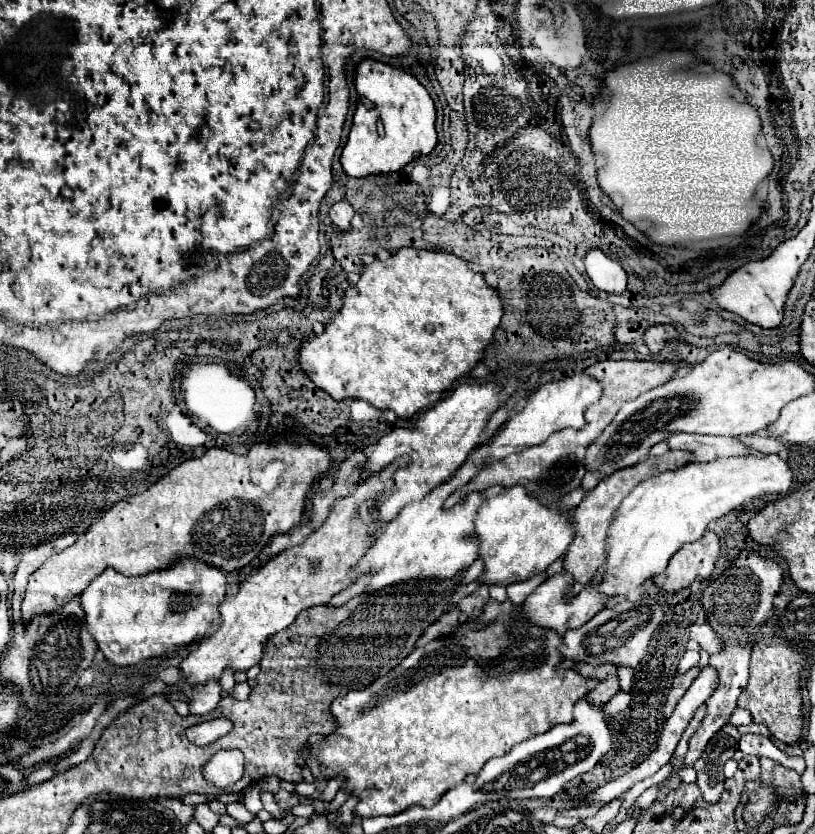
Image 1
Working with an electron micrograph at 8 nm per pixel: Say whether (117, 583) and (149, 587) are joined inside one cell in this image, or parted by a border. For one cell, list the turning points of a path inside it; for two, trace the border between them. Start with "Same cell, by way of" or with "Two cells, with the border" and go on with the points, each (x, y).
Same cell, by way of (134, 581)

